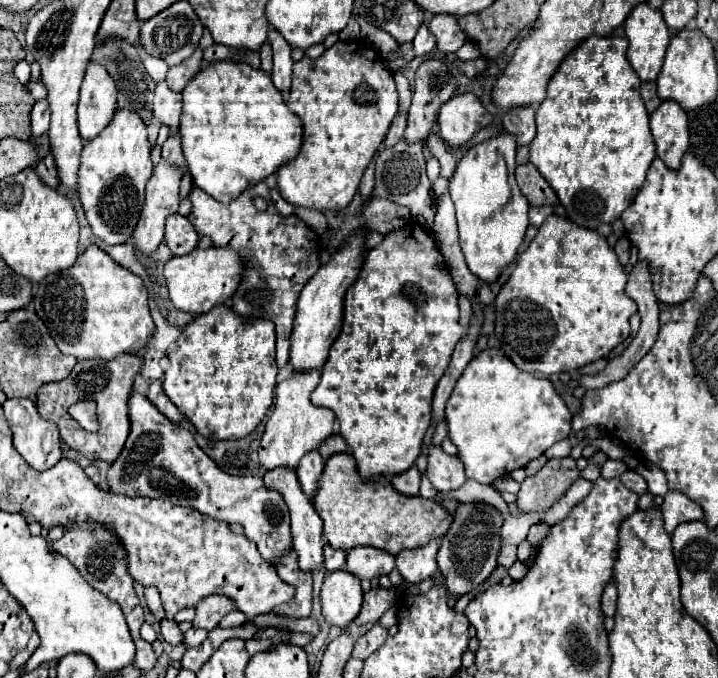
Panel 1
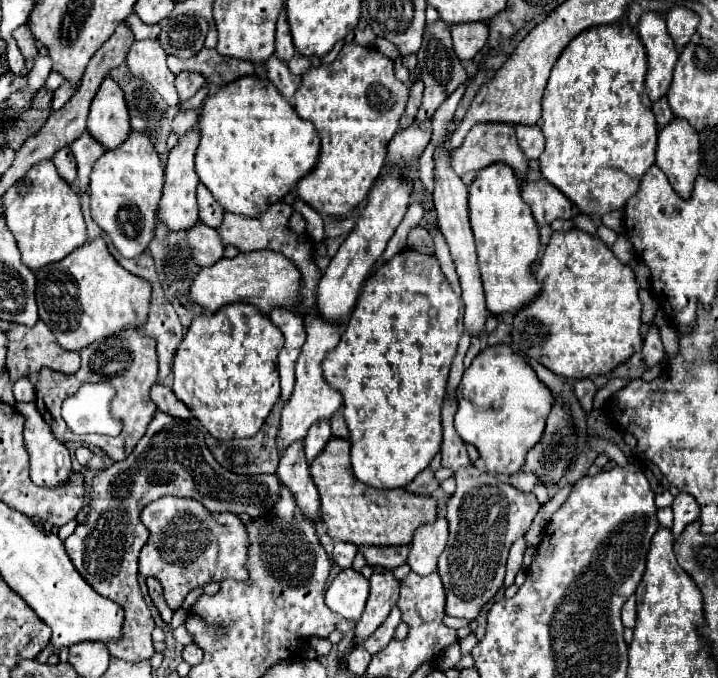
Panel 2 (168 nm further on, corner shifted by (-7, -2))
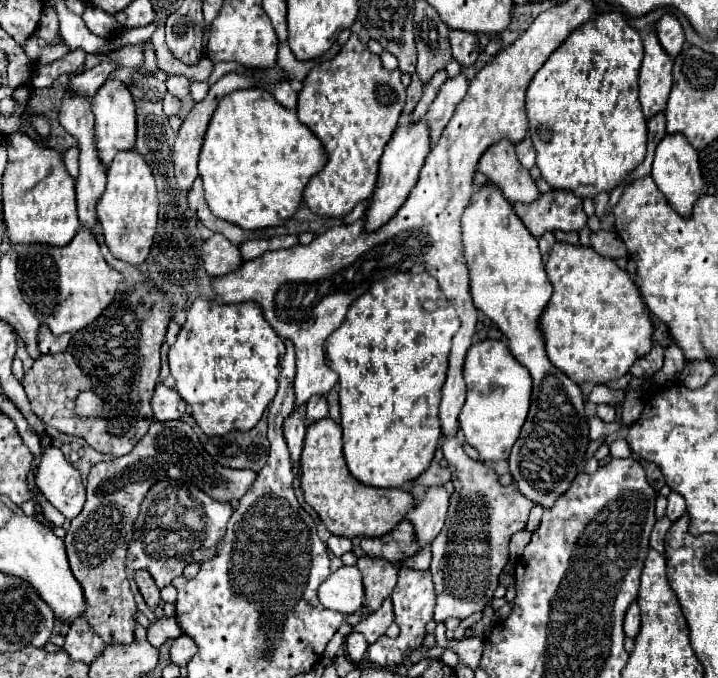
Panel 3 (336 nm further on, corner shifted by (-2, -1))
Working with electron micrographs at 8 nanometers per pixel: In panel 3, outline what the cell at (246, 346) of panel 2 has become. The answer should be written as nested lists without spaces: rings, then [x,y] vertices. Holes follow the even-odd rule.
[[[196,300],[190,310],[186,324],[182,326],[176,342],[170,346],[168,362],[170,374],[176,380],[176,392],[188,402],[190,414],[208,436],[222,436],[226,432],[252,430],[262,418],[264,410],[272,402],[278,390],[280,354],[284,354],[284,340],[268,326],[262,316],[262,308],[256,302],[222,304],[216,300]]]

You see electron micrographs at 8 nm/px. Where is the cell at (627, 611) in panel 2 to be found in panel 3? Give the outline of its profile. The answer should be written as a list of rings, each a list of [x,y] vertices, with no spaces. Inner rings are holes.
[[[632,602],[624,616],[624,632],[626,632],[626,636],[634,638],[638,634],[638,630],[640,630],[640,610],[638,610],[638,604]]]

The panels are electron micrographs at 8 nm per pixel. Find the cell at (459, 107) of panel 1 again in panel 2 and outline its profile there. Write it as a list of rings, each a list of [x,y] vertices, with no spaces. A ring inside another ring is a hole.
[[[479,123],[475,125],[465,141],[463,141],[463,147],[455,149],[453,155],[451,155],[451,165],[455,169],[457,175],[465,175],[467,171],[479,171],[483,167],[489,167],[491,163],[507,163],[515,175],[519,179],[525,179],[527,175],[527,159],[523,155],[523,151],[519,149],[517,145],[517,137],[515,137],[515,127],[513,125],[505,125],[505,123]]]

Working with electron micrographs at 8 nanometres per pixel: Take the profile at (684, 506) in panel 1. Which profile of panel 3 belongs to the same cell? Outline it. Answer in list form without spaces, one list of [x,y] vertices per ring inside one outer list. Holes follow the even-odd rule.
[[[670,492],[666,516],[668,516],[672,522],[676,522],[680,516],[684,516],[684,512],[686,512],[686,502],[684,502],[684,498],[682,498],[678,492]]]

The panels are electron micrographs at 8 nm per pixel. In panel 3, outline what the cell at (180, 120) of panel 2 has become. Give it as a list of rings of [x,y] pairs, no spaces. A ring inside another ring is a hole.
[[[166,94],[166,98],[164,98],[164,114],[166,116],[178,116],[180,112],[182,112],[182,102],[176,96]]]

